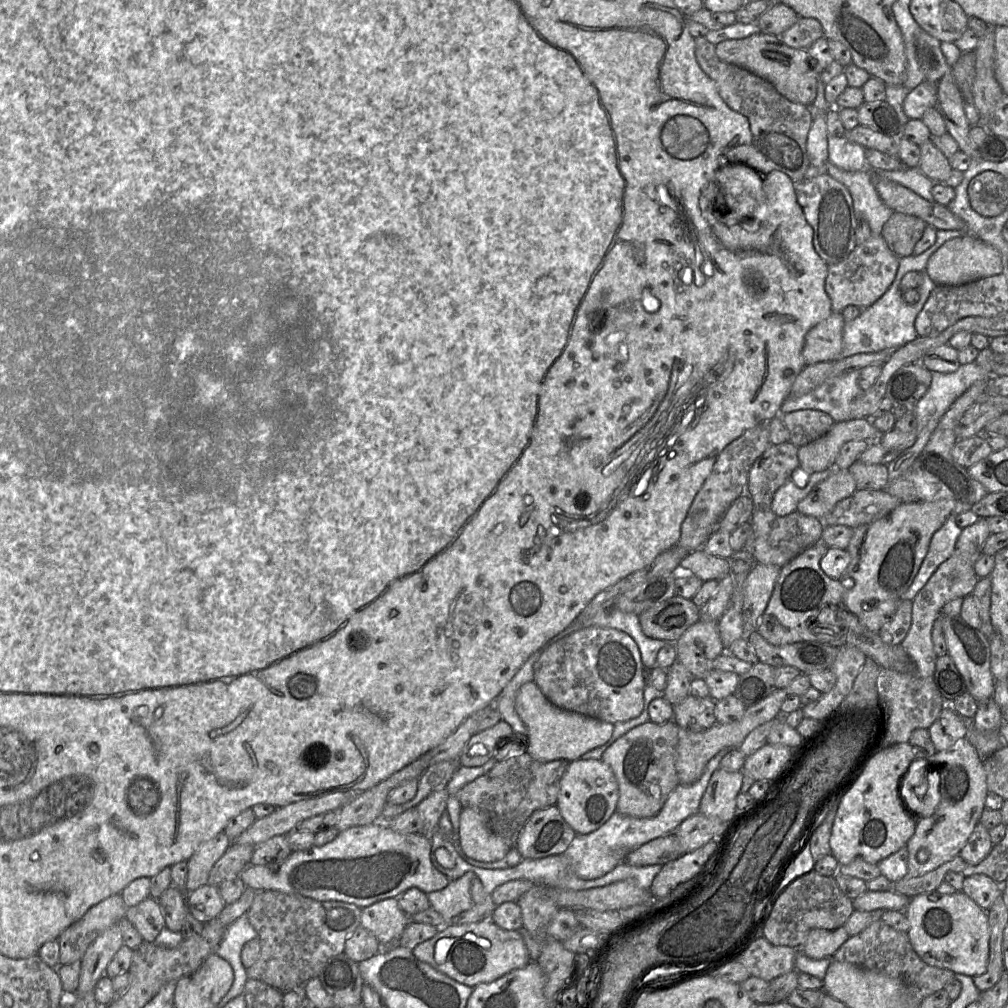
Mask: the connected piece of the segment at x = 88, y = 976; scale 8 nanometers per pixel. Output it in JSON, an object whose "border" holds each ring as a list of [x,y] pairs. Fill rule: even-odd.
{"border":[[[116,923],[99,935],[87,948],[81,960],[78,995],[94,991],[116,952],[123,945],[120,924]]]}

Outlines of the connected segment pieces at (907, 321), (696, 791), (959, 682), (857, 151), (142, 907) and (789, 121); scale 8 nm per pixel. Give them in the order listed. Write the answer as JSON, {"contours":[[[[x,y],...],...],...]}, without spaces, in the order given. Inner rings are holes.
{"contours":[[[[937,230],[935,243],[923,253],[899,258],[899,266],[895,279],[887,291],[871,306],[862,309],[855,319],[845,322],[840,358],[850,357],[860,353],[874,353],[884,350],[895,350],[898,347],[915,340],[918,335],[915,329],[915,319],[928,299],[927,288],[919,292],[919,299],[914,304],[903,301],[900,291],[900,281],[908,271],[922,272],[925,270],[930,256],[948,240],[966,235],[958,230]]],[[[723,749],[714,755],[697,781],[688,785],[678,784],[655,816],[639,818],[615,811],[597,830],[588,834],[576,834],[569,847],[562,853],[567,859],[567,868],[583,880],[597,879],[625,862],[627,854],[642,844],[674,833],[686,818],[699,812],[700,801],[711,775],[719,768],[721,759],[729,750]]],[[[948,654],[937,657],[933,679],[946,703],[952,703],[967,691],[964,678]]],[[[844,136],[828,137],[828,162],[846,171],[863,170],[867,167],[865,148]]],[[[150,896],[128,908],[125,917],[145,942],[154,942],[165,926],[165,918],[158,900]]],[[[705,36],[695,38],[695,57],[701,69],[715,82],[723,101],[749,120],[752,144],[732,148],[731,155],[742,154],[751,166],[747,169],[757,174],[780,171],[788,175],[794,184],[802,181],[811,165],[807,138],[814,118],[809,107],[788,100],[770,82],[750,71],[720,60],[715,53],[715,45]]]]}

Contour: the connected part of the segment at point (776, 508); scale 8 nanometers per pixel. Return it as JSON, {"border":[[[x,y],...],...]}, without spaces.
{"border":[[[798,468],[792,478],[774,493],[771,503],[772,512],[777,516],[785,516],[796,511],[798,503],[831,473],[832,469],[826,469],[808,475]]]}

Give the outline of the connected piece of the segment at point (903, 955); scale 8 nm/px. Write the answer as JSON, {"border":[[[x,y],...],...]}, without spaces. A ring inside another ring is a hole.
{"border":[[[881,919],[871,923],[859,934],[850,936],[831,958],[832,961],[849,962],[860,968],[901,977],[916,987],[923,999],[943,990],[948,983],[956,979],[953,971],[925,963],[913,949],[907,932],[896,930]]]}

